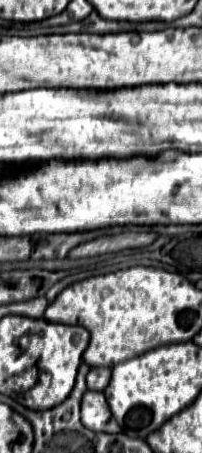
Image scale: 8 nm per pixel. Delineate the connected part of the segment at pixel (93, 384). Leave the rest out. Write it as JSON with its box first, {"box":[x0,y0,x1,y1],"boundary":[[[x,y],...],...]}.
{"box":[87,368,111,390],"boundary":[[[91,368],[87,374],[87,388],[89,390],[105,390],[111,380],[111,368]]]}

